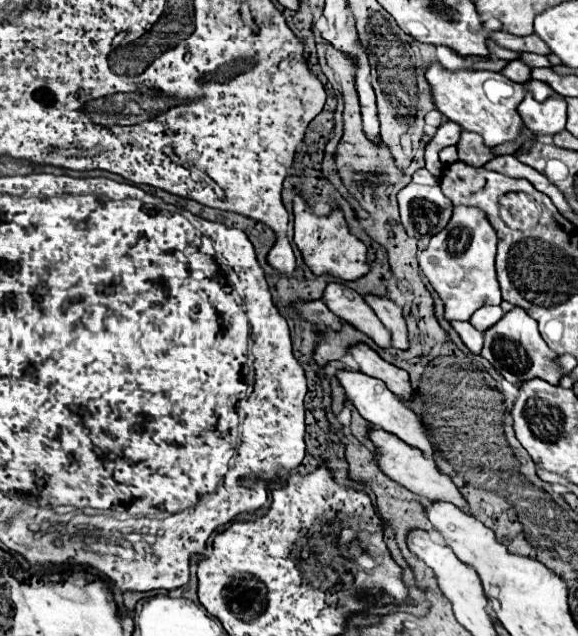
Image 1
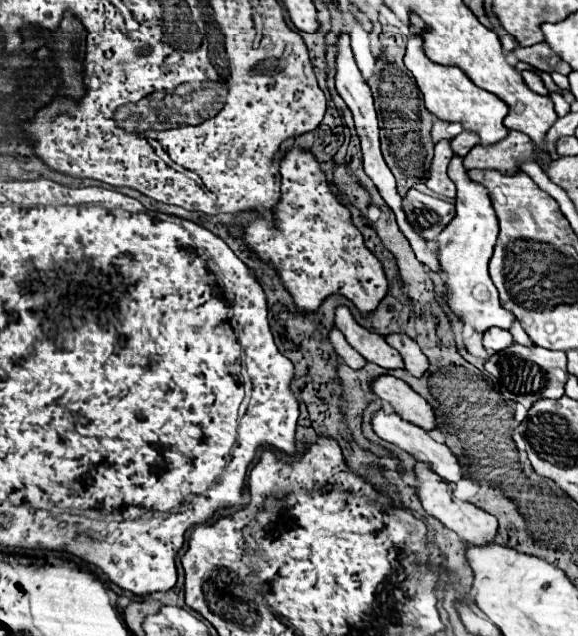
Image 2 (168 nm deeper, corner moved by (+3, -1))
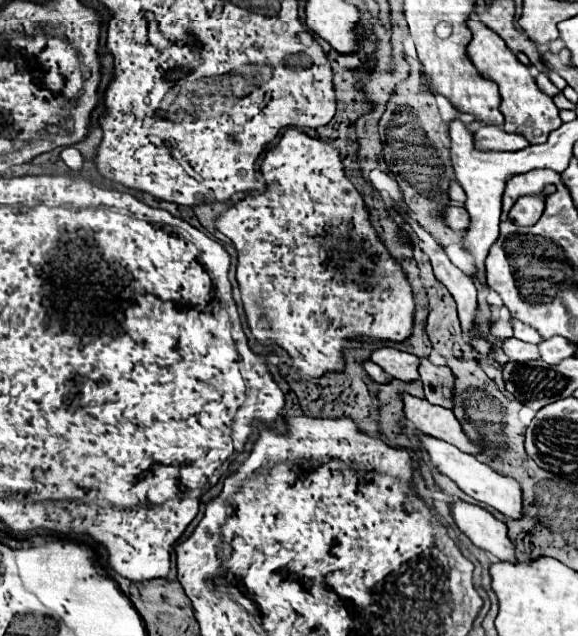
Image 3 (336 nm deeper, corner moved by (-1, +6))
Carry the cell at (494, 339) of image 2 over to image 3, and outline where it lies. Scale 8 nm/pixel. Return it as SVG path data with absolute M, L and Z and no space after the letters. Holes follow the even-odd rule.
M515 337L503 339L501 349L505 351L505 355L507 355L511 361L519 361L519 363L525 363L525 361L529 361L529 359L537 359L537 357L539 357L537 345L519 341L519 339L515 339Z

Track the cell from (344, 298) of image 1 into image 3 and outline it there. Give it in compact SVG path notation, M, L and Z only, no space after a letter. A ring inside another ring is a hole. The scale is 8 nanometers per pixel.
M385 345L385 347L371 351L371 361L377 363L383 371L387 371L391 377L397 377L401 381L419 379L419 373L417 373L419 357L415 357L411 353Z

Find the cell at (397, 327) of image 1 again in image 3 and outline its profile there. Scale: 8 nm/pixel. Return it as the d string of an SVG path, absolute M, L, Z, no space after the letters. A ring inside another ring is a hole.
M421 357L419 379L425 387L425 399L433 405L453 407L453 373L449 367L439 367L431 363L427 357Z

